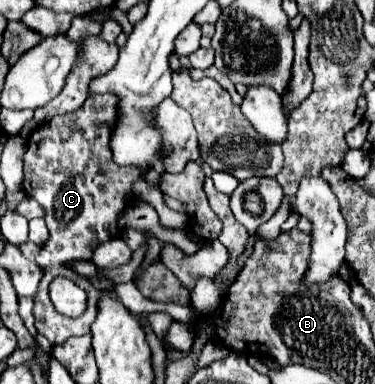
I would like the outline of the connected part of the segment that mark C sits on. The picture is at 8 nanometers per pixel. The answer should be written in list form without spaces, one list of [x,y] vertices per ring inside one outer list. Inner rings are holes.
[[[98,94],[88,96],[78,112],[54,116],[52,120],[38,124],[36,130],[28,136],[26,150],[26,172],[24,172],[24,192],[34,198],[44,208],[44,220],[50,232],[48,242],[42,246],[36,256],[36,264],[42,268],[44,276],[34,294],[34,318],[38,334],[46,336],[52,344],[62,344],[70,336],[90,334],[90,326],[98,314],[98,300],[104,296],[104,290],[98,290],[90,280],[76,270],[72,270],[66,260],[90,260],[92,252],[104,240],[120,236],[118,218],[124,208],[134,200],[132,184],[142,176],[134,166],[114,164],[110,152],[110,134],[116,128],[118,120],[118,96]],[[56,276],[66,276],[74,280],[80,288],[88,292],[88,308],[80,318],[66,318],[58,314],[48,298],[48,284]]]

